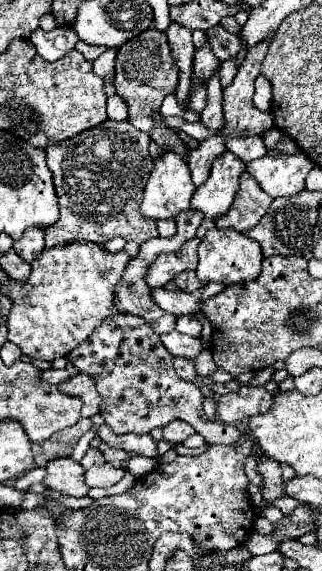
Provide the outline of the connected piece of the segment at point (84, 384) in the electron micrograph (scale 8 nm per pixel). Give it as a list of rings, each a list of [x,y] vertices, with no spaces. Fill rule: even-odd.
[[[77,373],[57,387],[59,387],[61,393],[71,393],[71,395],[77,395],[77,397],[83,399],[83,409],[81,409],[83,417],[93,417],[95,413],[99,413],[101,397],[95,389],[93,377],[89,377],[87,373]]]

